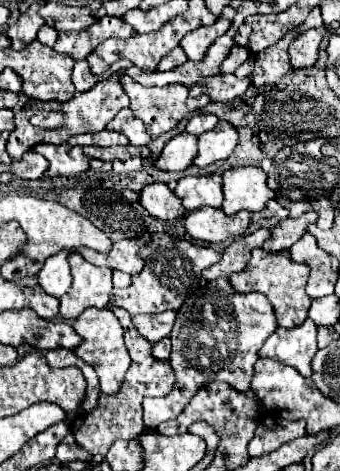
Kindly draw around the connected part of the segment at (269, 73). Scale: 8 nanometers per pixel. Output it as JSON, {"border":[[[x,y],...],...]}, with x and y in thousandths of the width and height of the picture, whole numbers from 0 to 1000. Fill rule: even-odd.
{"border":[[[879,57],[850,66],[821,91],[785,100],[774,113],[738,117],[721,138],[709,138],[709,146],[697,151],[697,159],[732,159],[738,176],[756,185],[791,180],[791,176],[815,176],[815,168],[826,168],[838,155],[856,151],[856,134],[850,134],[850,113],[844,100],[850,91],[879,74]]]}

